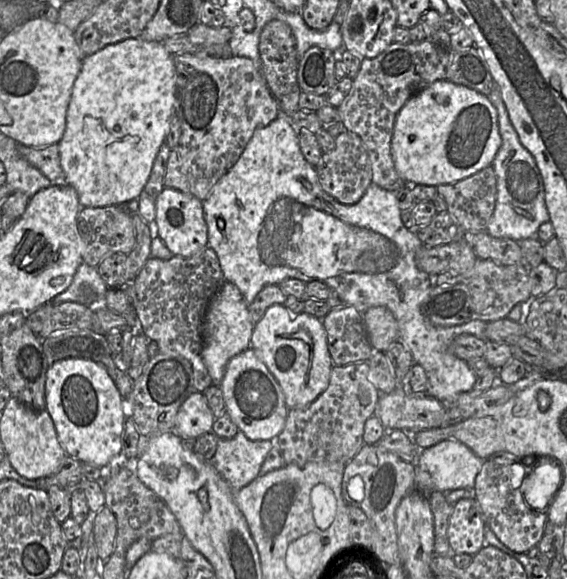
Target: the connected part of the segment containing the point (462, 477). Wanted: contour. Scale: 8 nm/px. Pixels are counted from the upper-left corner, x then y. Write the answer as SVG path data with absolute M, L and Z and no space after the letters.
M444 440L422 449L414 463L429 473L433 490L473 490L483 460L457 440Z

